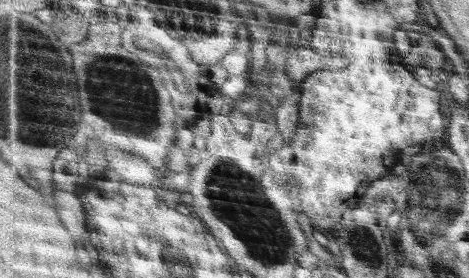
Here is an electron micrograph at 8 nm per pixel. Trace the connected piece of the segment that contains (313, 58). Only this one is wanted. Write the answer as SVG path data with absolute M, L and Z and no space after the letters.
M300 49L292 53L290 57L290 75L298 82L306 81L312 73L316 73L318 69L346 69L348 61L346 59L328 59L322 57L318 51L314 49Z

